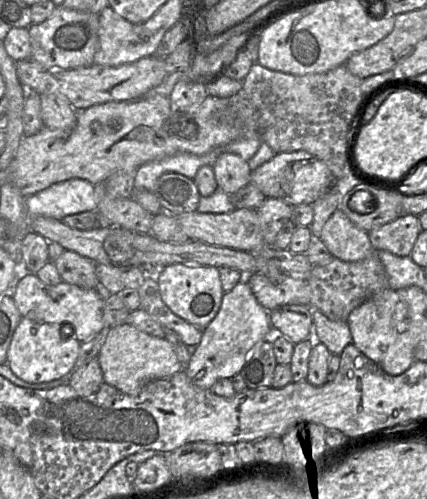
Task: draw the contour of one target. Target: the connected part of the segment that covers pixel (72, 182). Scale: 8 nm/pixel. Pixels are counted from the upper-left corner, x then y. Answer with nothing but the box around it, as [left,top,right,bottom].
[25,179,97,221]

